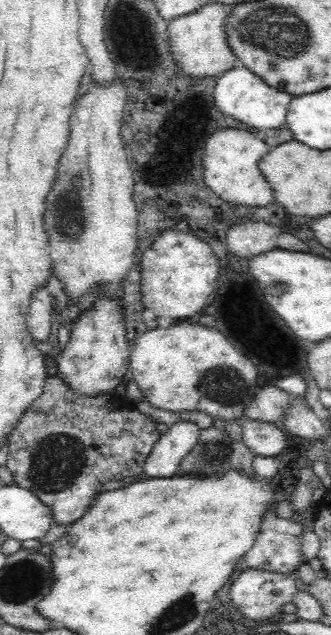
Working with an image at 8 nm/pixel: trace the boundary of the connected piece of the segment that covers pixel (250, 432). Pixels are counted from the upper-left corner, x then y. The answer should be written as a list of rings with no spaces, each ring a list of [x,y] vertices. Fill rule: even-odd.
[[[245,418],[242,443],[255,455],[278,455],[286,448],[285,432],[280,424]]]

